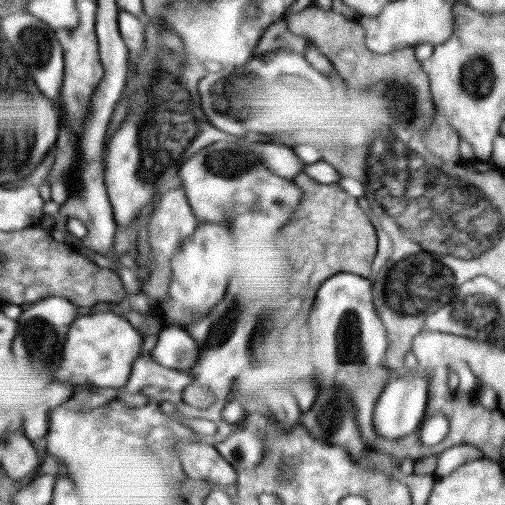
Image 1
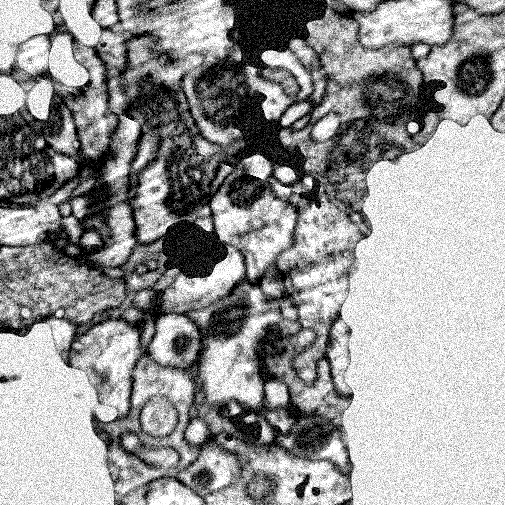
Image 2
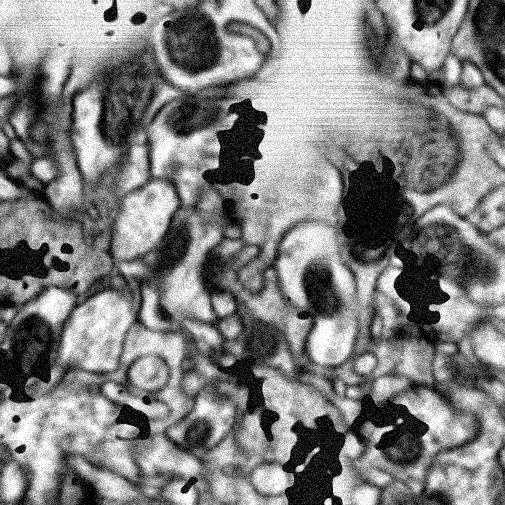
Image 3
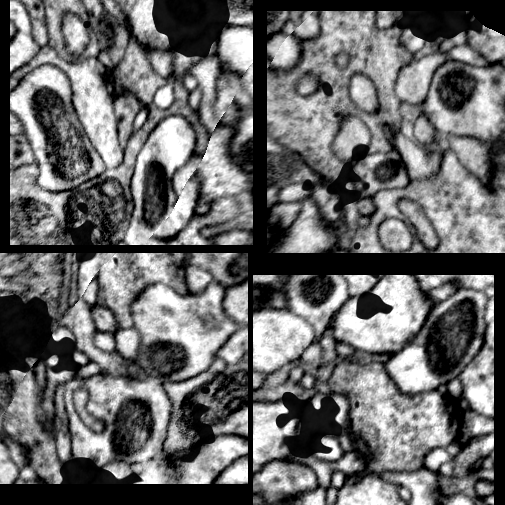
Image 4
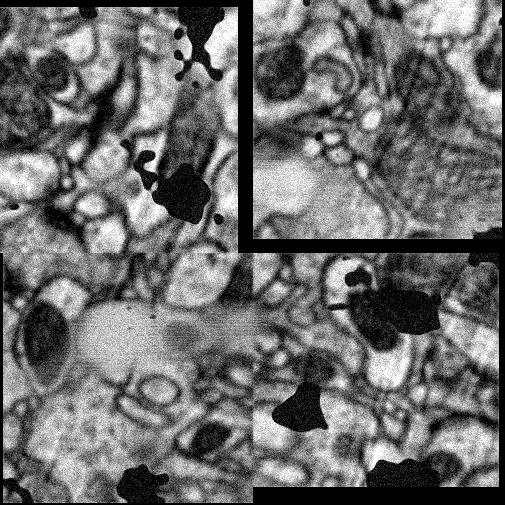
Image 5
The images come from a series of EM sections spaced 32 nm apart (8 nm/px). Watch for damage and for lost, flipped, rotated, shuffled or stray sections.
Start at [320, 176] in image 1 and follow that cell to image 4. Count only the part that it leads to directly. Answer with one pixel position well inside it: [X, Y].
[104, 320]

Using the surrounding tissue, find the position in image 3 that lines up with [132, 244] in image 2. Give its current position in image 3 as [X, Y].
[79, 176]

